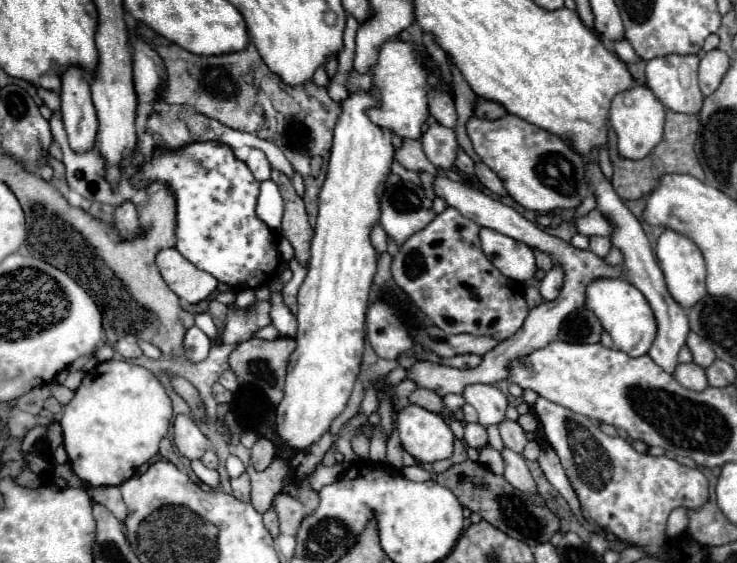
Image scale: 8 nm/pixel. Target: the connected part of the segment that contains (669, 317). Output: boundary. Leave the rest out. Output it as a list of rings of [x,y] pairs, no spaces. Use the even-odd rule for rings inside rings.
[[[589,163],[589,171],[587,171],[587,177],[589,177],[589,185],[597,197],[597,209],[609,217],[609,221],[613,223],[615,231],[611,235],[611,243],[623,251],[625,255],[625,271],[627,271],[627,279],[631,285],[635,285],[643,295],[645,299],[649,301],[653,313],[655,313],[655,319],[657,319],[657,339],[653,341],[653,347],[649,351],[649,357],[667,373],[675,373],[675,367],[679,365],[677,361],[677,355],[681,351],[681,347],[685,345],[687,341],[687,333],[689,333],[689,321],[687,321],[687,313],[683,311],[683,307],[667,293],[667,285],[665,285],[665,279],[663,279],[663,273],[655,261],[655,255],[651,251],[651,245],[641,229],[641,223],[635,219],[635,215],[623,205],[623,201],[617,197],[617,193],[613,191],[611,183],[603,177],[601,169],[597,165],[591,165]]]

